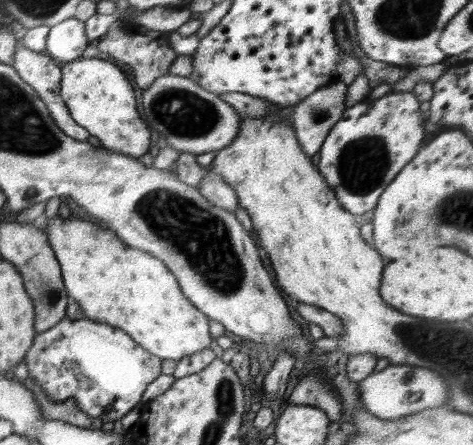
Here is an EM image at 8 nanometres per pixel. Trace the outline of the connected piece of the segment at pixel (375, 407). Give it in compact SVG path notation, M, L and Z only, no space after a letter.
M389 365L379 373L371 373L358 382L358 392L362 405L379 419L401 419L424 409L443 407L449 399L448 385L441 375L413 365Z

